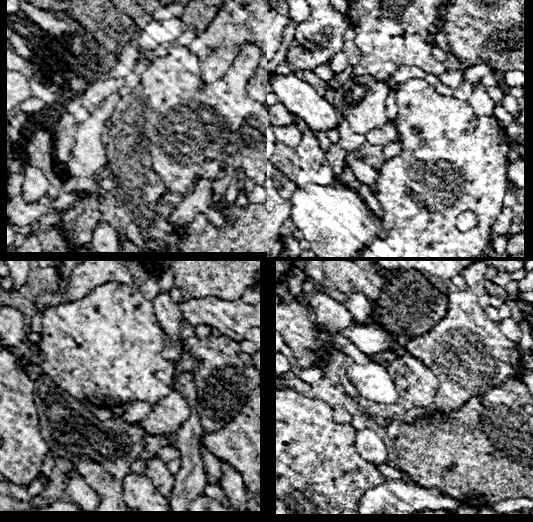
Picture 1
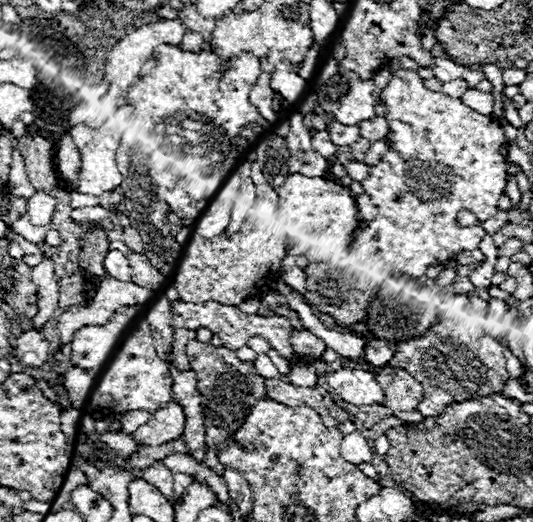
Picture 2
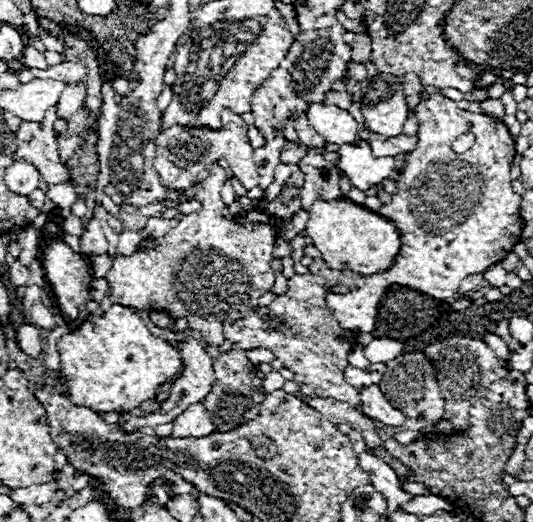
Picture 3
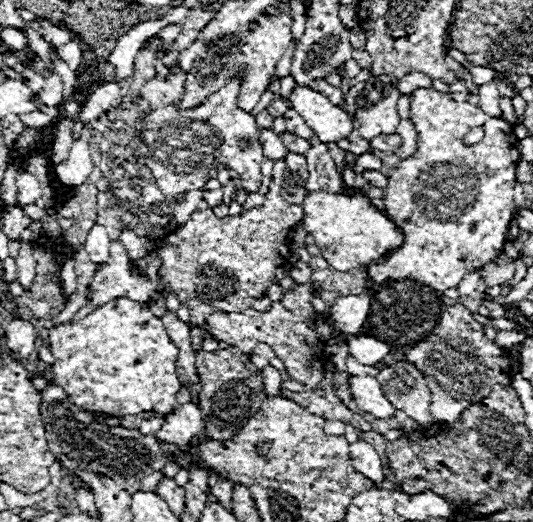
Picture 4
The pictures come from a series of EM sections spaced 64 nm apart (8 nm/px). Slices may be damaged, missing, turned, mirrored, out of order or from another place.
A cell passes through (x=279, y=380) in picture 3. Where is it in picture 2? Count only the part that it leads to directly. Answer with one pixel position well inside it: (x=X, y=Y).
(x=263, y=365)

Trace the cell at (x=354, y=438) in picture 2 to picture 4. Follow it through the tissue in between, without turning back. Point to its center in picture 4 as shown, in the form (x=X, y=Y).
(x=365, y=458)

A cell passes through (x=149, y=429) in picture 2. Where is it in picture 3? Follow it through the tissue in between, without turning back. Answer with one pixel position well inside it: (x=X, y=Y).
(x=195, y=423)

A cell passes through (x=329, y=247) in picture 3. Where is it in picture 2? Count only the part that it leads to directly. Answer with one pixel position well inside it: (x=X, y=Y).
(x=325, y=214)

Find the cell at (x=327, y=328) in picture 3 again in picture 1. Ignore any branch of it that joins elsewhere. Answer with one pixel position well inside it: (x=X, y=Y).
(x=234, y=318)

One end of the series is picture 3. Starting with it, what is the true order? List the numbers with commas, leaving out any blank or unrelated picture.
3, 4, 1, 2

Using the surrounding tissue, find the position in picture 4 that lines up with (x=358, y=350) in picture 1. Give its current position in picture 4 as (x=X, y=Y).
(x=349, y=359)

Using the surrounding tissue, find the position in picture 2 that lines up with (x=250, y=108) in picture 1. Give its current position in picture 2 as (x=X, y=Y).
(x=251, y=123)

